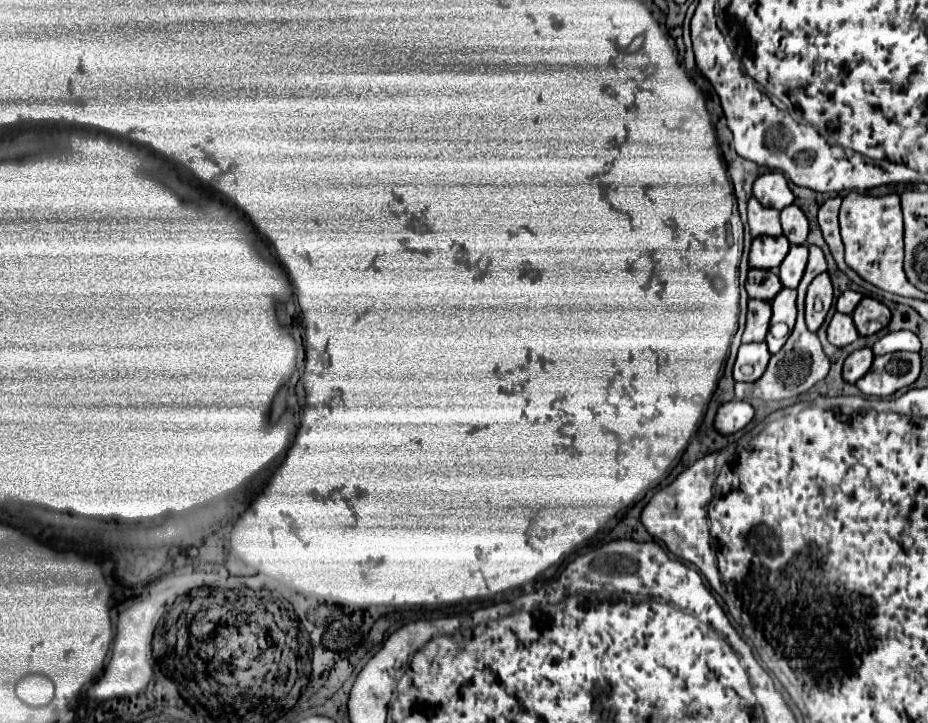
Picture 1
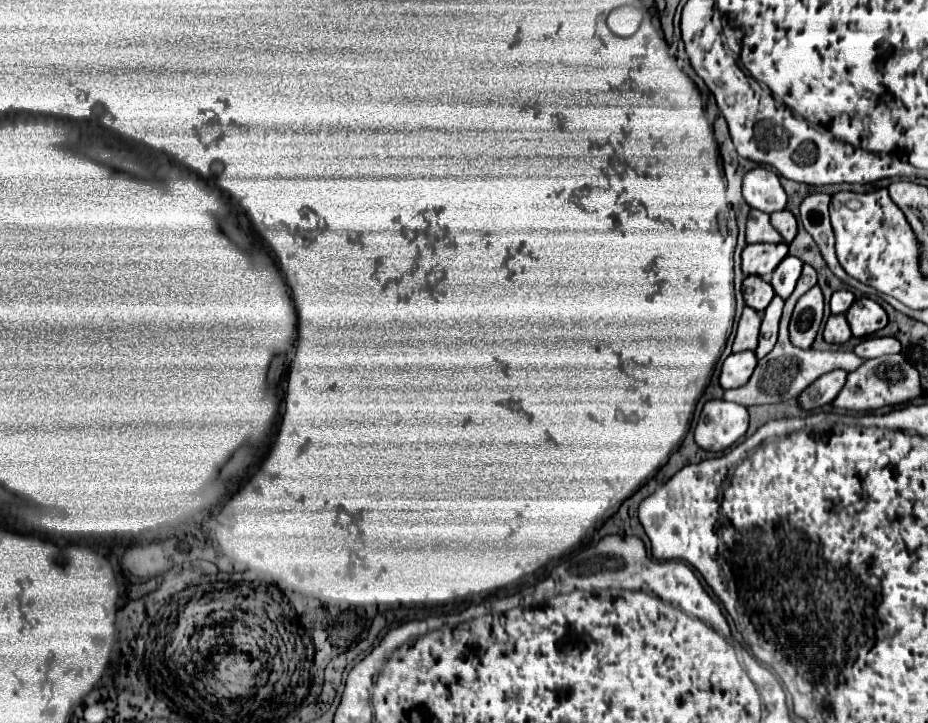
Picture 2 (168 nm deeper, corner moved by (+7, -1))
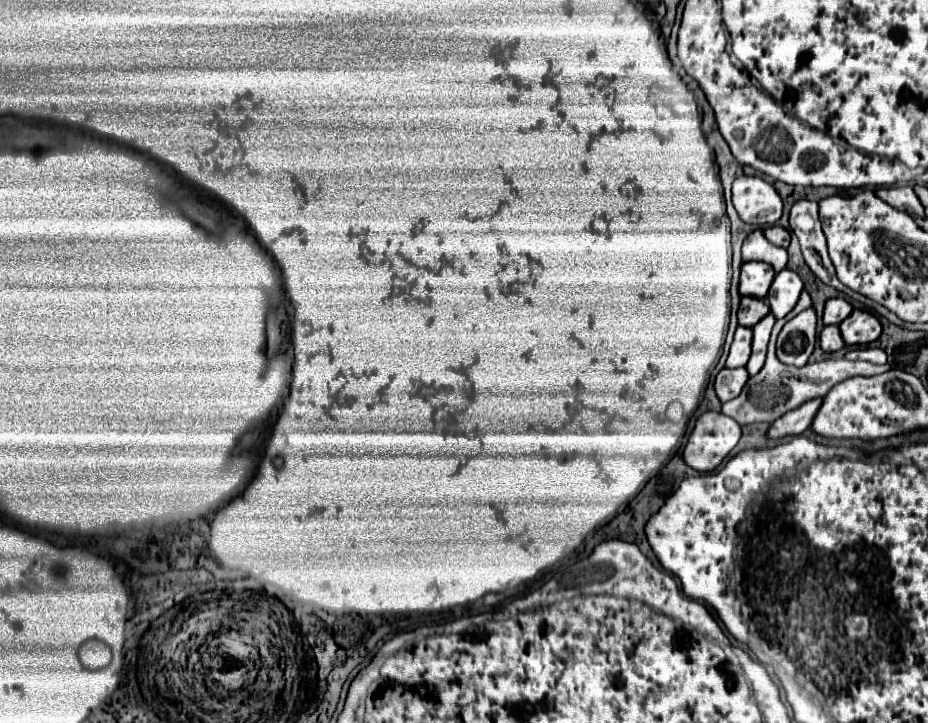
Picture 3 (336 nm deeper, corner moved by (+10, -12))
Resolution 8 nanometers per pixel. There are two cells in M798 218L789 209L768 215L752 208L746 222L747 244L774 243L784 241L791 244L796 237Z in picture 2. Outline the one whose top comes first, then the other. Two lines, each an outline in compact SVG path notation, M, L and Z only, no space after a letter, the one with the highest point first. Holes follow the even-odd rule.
M752 208L749 210L746 222L746 242L747 244L782 242L782 236L774 229L770 221L770 216Z
M789 209L773 212L769 216L772 226L780 233L784 243L790 245L797 234L798 218Z

